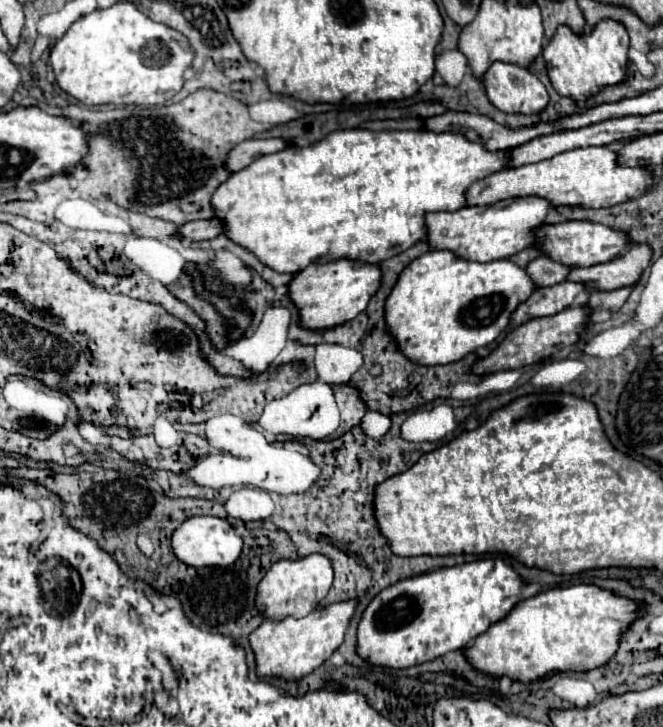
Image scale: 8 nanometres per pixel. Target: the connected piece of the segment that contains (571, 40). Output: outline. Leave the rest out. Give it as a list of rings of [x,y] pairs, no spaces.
[[[605,18],[597,22],[587,36],[575,34],[569,26],[559,26],[551,36],[551,40],[545,44],[543,58],[547,62],[547,74],[553,88],[561,96],[569,96],[577,100],[579,106],[583,106],[585,98],[595,94],[599,88],[625,80],[627,48],[629,48],[629,34],[623,22]]]

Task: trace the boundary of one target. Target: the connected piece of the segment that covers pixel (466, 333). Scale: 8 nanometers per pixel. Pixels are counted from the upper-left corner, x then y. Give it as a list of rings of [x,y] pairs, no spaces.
[[[433,250],[415,258],[399,276],[393,292],[385,304],[385,320],[399,344],[399,350],[407,354],[417,364],[435,366],[449,364],[465,358],[477,348],[491,344],[501,332],[507,330],[511,314],[537,290],[535,282],[525,268],[517,266],[511,260],[493,260],[493,262],[469,262],[459,258],[449,250]]]

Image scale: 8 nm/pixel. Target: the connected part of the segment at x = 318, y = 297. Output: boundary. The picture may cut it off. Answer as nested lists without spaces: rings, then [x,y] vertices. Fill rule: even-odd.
[[[339,258],[325,264],[311,264],[301,270],[289,284],[289,296],[301,312],[301,324],[307,328],[323,330],[349,322],[361,314],[369,300],[375,296],[375,290],[381,286],[381,268],[377,264],[367,264],[359,260]]]

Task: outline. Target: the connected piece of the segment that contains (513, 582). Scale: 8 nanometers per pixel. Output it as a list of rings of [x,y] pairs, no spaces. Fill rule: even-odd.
[[[483,558],[467,564],[439,568],[415,578],[397,582],[385,588],[375,600],[365,608],[359,630],[357,630],[357,652],[371,664],[387,668],[409,668],[421,662],[435,660],[451,650],[467,648],[471,642],[489,630],[491,624],[503,620],[521,600],[519,594],[527,582],[513,570],[513,566],[503,558]]]

